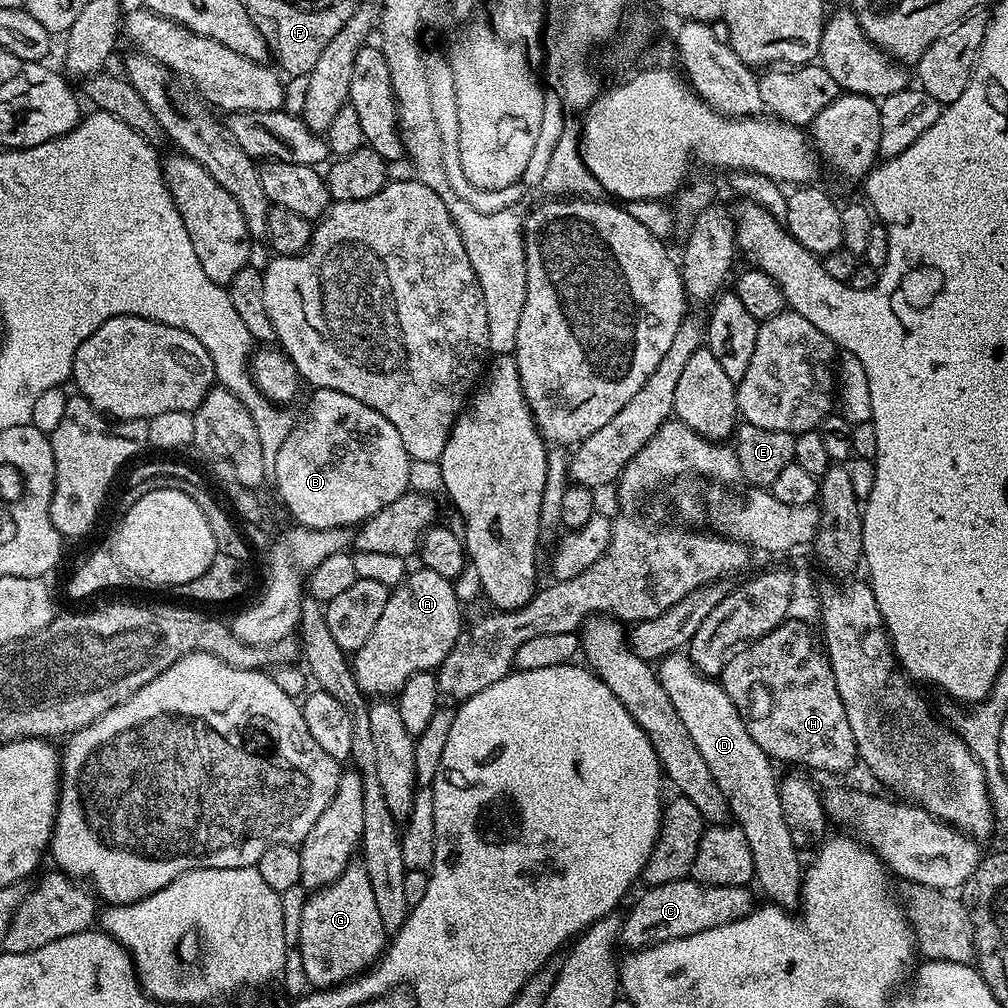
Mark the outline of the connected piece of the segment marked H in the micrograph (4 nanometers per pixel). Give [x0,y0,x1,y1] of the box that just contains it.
[718,618,857,772]

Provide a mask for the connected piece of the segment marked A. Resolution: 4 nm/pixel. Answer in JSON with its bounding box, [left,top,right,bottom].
[351,566,462,698]

